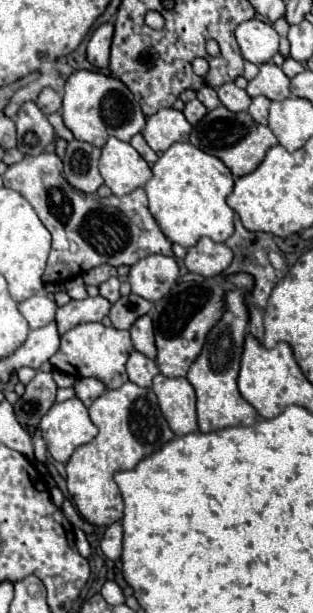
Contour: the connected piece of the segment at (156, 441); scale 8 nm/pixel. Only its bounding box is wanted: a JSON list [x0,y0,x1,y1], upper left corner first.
[66,382,173,526]

